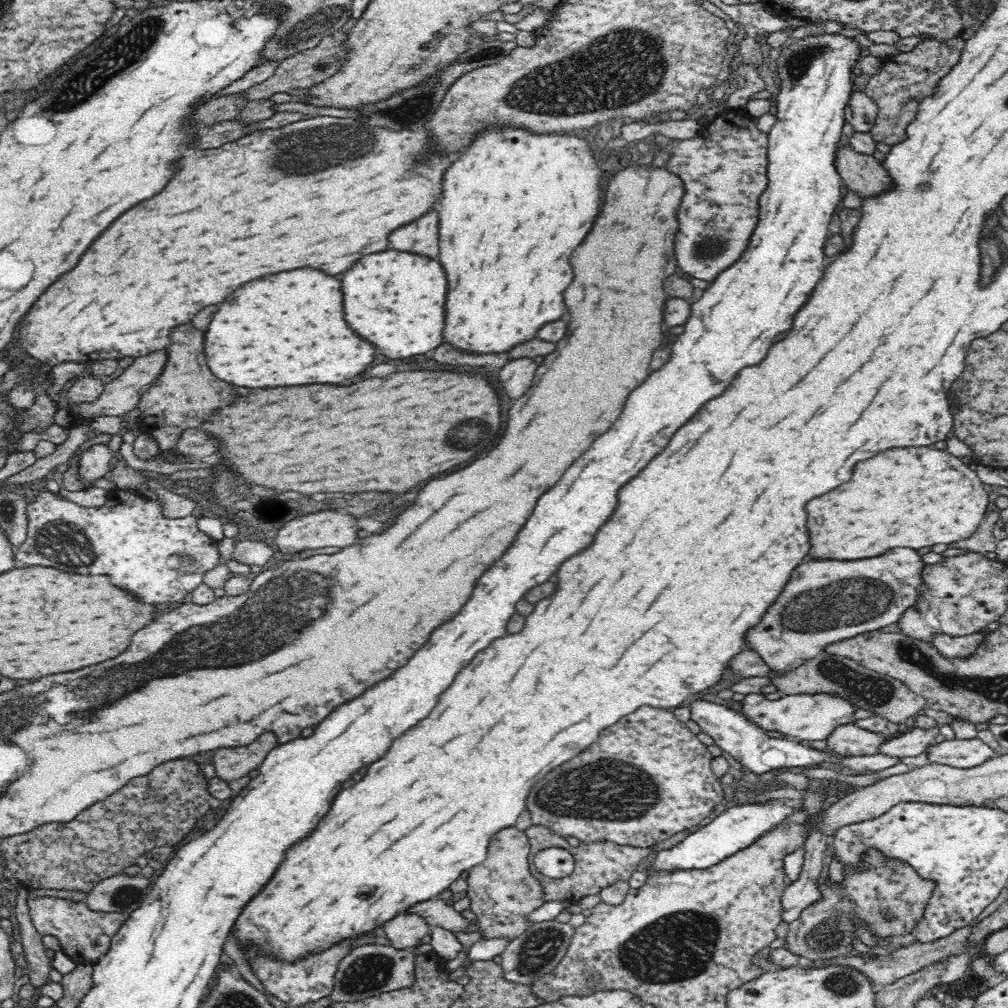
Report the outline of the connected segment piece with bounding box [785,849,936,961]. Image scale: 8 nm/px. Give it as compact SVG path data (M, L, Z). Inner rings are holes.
M868 849L858 857L856 867L844 867L844 878L840 884L829 881L819 884L821 897L809 904L800 916L789 923L785 938L786 949L811 961L845 956L854 950L852 938L854 923L863 920L873 934L881 937L906 936L922 920L926 904L932 896L936 883L924 880L908 864L898 864L896 858L882 855L878 849ZM891 914L893 917L888 917Z

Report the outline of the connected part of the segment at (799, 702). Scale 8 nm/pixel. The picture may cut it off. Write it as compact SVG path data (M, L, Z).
M762 693L744 697L742 714L764 730L776 730L785 737L798 738L803 743L826 740L840 725L853 722L853 714L858 710L846 698L828 694L787 695L779 700L767 700Z

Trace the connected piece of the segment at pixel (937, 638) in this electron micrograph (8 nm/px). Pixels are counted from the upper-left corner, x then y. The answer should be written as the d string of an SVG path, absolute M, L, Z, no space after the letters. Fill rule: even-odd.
M984 629L966 636L934 634L932 644L944 658L966 658L976 652L986 634L987 632Z

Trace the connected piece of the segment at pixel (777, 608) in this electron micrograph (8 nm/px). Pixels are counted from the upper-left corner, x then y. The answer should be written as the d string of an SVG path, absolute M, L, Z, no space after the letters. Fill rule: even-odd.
M896 548L876 558L862 558L854 562L838 560L810 560L800 564L786 588L776 598L763 617L745 634L745 649L752 649L762 657L770 670L796 670L806 660L820 655L828 644L879 630L894 624L902 613L916 604L919 586L923 585L921 572L926 565L916 550Z

